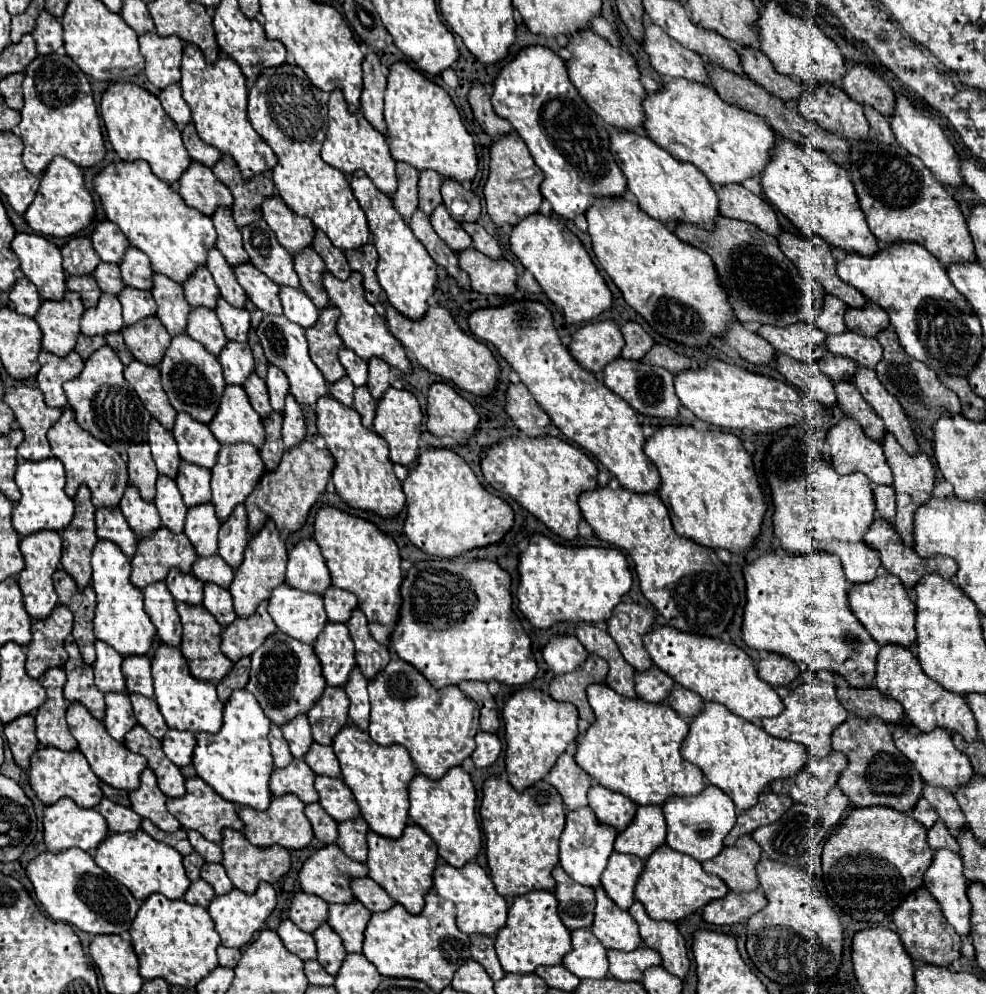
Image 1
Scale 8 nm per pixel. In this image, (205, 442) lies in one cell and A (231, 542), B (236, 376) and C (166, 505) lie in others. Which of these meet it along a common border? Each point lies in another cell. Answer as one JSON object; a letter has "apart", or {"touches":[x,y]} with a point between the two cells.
{"A":"apart","B":"apart","C":"apart"}

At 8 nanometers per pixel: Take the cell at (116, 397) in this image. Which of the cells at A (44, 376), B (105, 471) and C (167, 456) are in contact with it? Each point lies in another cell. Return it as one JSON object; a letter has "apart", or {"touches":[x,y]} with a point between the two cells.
{"A":{"touches":[70,380]},"B":{"touches":[85,429]},"C":{"touches":[147,429]}}

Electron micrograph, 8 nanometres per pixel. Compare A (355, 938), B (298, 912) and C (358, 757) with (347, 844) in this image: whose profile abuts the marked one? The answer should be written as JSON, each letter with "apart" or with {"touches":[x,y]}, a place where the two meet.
{"A":"apart","B":"apart","C":{"touches":[366,821]}}

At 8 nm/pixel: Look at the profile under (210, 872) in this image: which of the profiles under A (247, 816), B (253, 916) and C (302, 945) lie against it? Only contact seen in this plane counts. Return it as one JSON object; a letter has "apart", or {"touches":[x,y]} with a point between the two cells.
{"A":"apart","B":{"touches":[224,893]},"C":"apart"}

